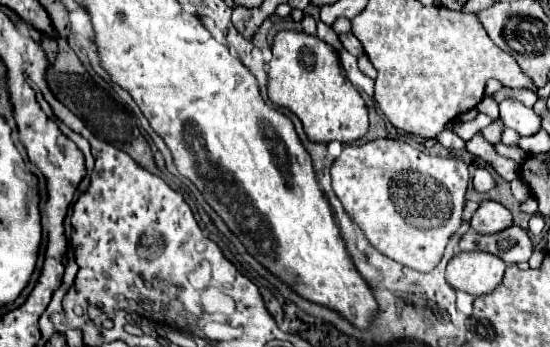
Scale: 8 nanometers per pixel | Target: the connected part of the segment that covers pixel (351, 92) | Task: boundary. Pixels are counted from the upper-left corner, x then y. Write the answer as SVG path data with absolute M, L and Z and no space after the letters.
M281 31L275 35L271 51L273 57L267 71L267 95L275 105L287 107L301 119L309 141L353 143L367 133L369 121L365 101L347 79L339 55L331 45L307 33Z

